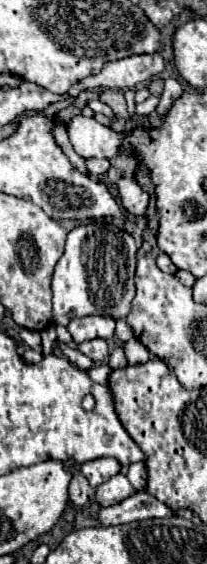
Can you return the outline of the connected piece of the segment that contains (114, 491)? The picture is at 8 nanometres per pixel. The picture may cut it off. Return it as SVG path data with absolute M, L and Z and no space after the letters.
M117 474L117 476L109 478L107 482L103 482L103 484L97 488L97 498L95 498L95 500L99 502L99 506L107 508L107 506L119 504L121 500L129 498L133 492L135 492L135 488L133 488L131 482L127 480L127 476Z

